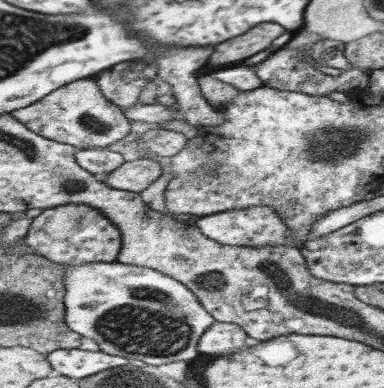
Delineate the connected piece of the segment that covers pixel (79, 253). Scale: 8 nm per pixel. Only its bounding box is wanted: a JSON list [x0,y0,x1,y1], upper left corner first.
[25,204,123,265]

